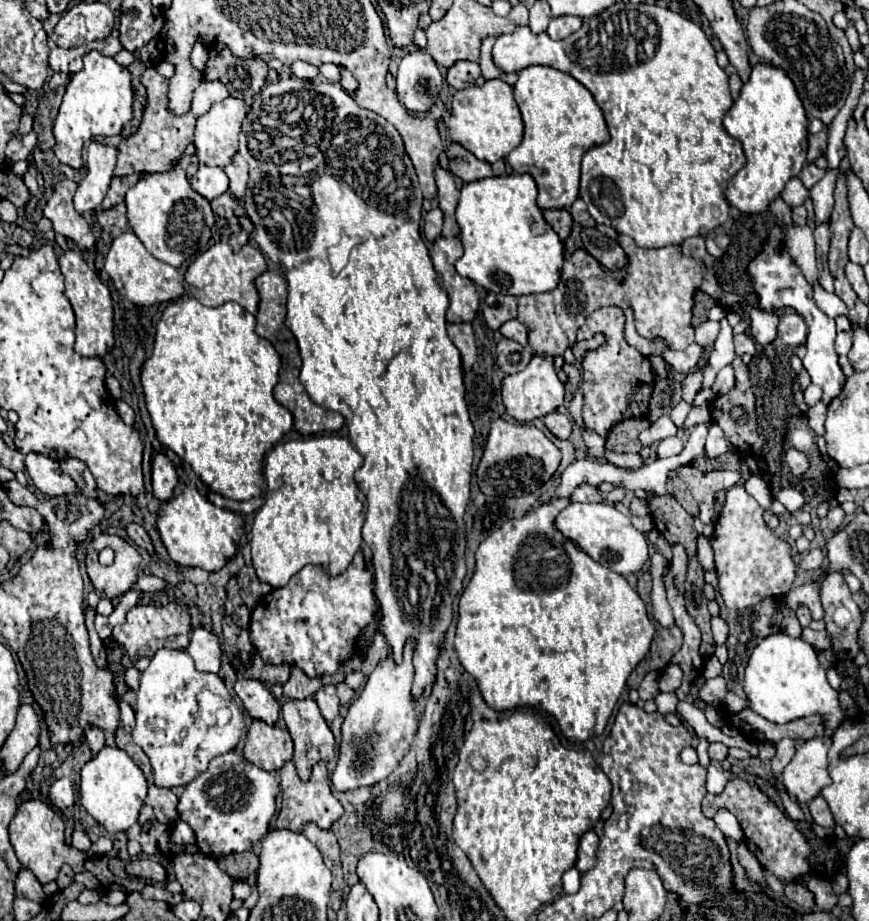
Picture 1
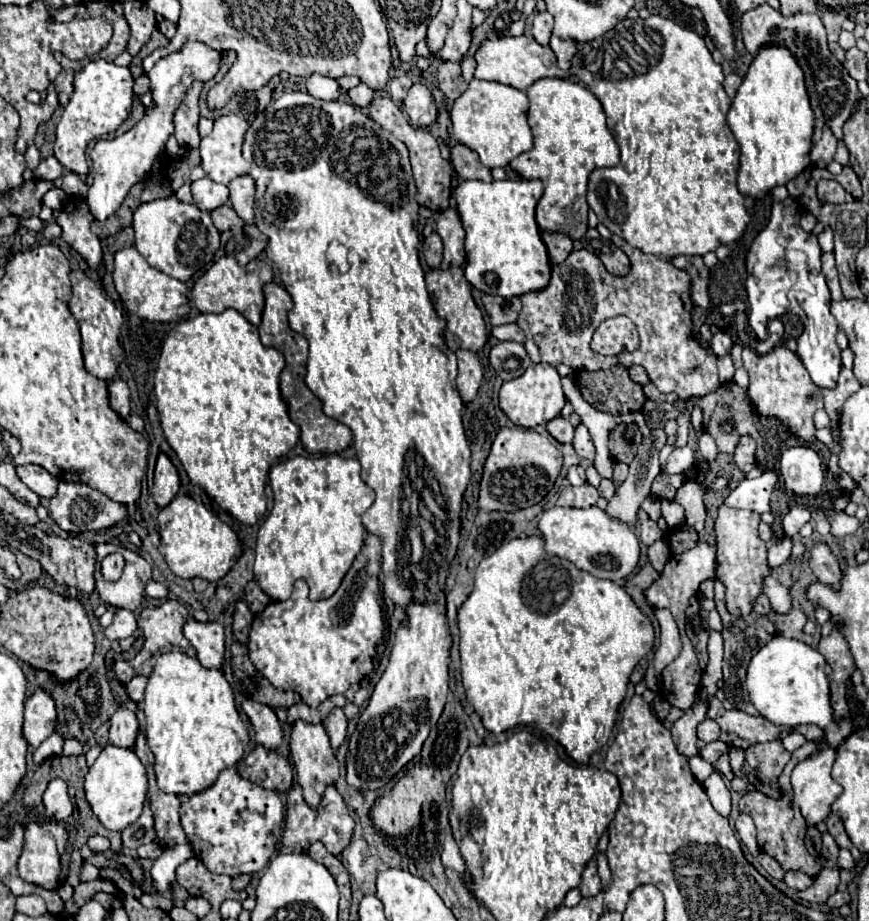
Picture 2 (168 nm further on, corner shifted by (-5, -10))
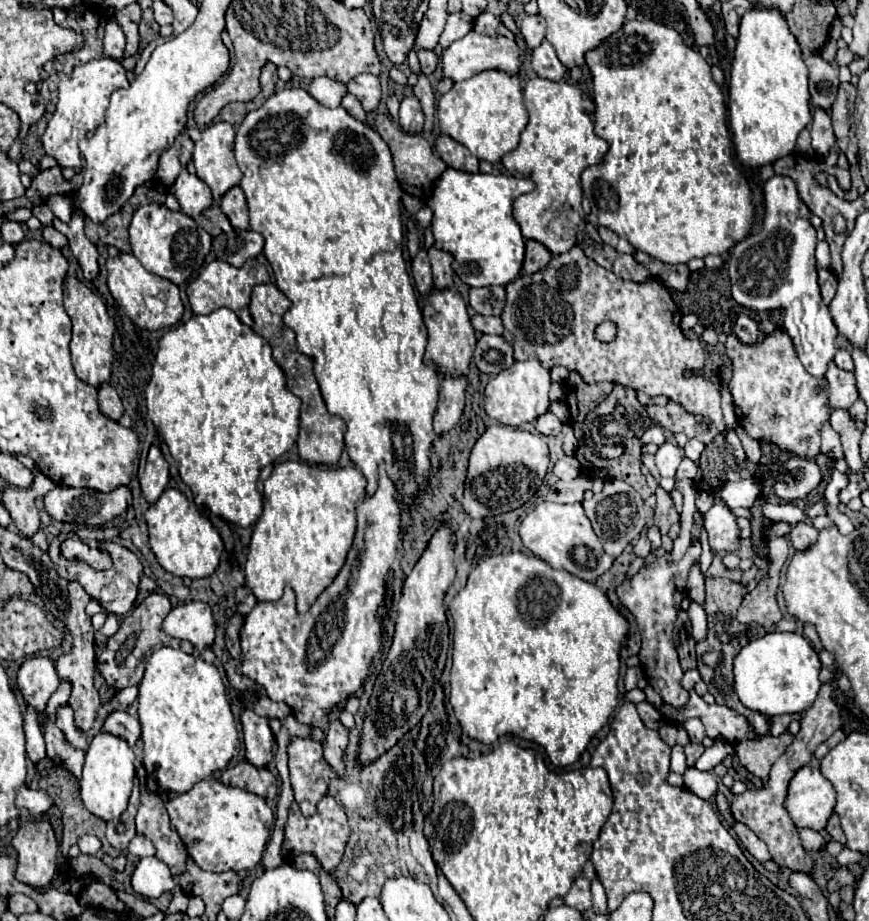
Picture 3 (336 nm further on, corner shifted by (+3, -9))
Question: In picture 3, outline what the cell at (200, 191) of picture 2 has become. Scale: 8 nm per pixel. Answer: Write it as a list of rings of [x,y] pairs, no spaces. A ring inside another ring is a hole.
[[[186,167],[181,170],[179,178],[175,180],[171,192],[179,200],[181,210],[191,218],[197,218],[203,210],[207,210],[207,206],[213,204],[211,188],[201,178],[189,174]]]

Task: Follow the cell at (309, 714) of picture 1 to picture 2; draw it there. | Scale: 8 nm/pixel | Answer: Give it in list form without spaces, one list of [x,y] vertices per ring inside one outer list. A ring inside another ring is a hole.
[[[297,721],[291,731],[289,749],[291,749],[291,763],[297,771],[297,783],[303,787],[303,797],[309,807],[317,807],[327,785],[335,783],[339,777],[339,763],[335,759],[335,753],[331,751],[329,735],[325,733],[323,725],[309,725],[309,723]]]

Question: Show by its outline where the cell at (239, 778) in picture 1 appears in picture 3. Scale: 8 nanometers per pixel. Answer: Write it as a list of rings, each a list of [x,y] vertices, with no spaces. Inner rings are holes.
[[[205,778],[189,792],[173,796],[167,804],[167,812],[171,826],[181,836],[189,856],[201,870],[209,872],[253,870],[263,858],[275,824],[273,810],[261,796],[227,786],[217,778]]]

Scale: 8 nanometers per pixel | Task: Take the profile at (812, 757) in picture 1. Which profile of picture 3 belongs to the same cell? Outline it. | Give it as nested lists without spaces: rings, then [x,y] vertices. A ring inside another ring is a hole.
[[[803,766],[789,782],[785,806],[797,828],[821,832],[835,806],[835,788],[821,770]]]

